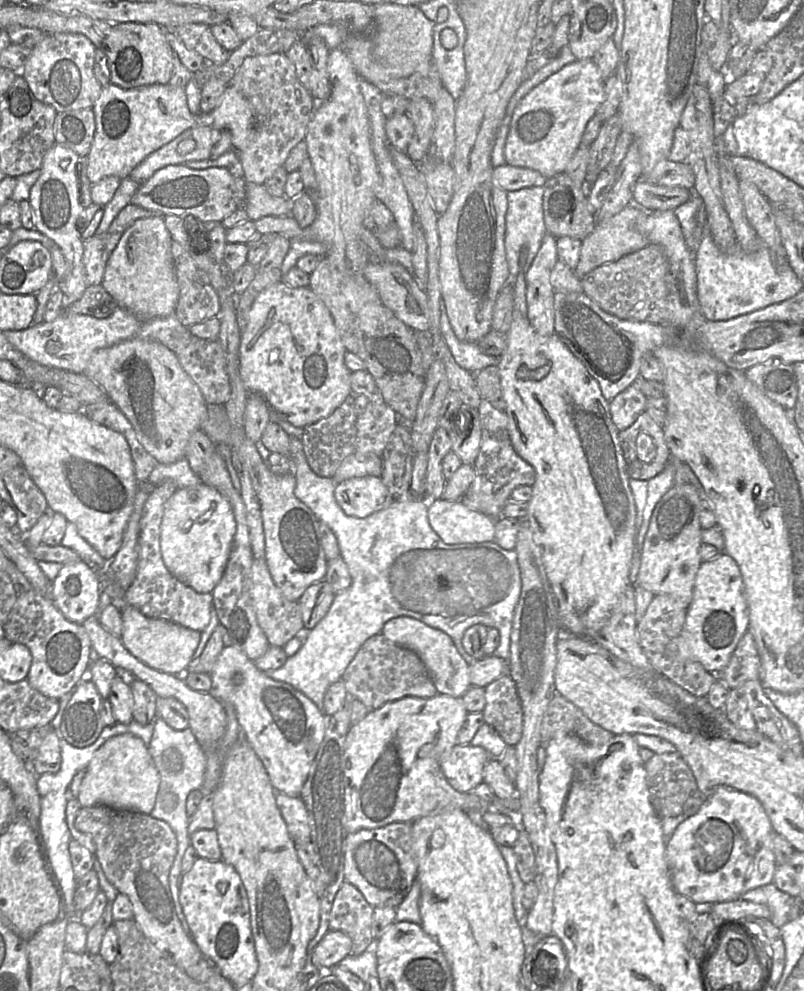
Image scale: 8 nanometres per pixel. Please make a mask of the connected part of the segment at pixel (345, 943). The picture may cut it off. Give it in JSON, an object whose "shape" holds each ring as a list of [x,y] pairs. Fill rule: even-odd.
{"shape":[[[329,930],[315,946],[312,963],[321,971],[329,971],[350,954],[352,941],[339,930]]]}

